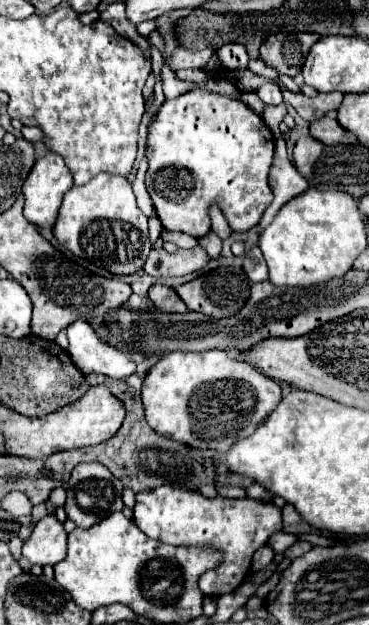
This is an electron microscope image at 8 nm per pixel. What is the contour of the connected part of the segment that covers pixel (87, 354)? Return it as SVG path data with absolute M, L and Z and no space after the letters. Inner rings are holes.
M83 321L67 329L69 347L67 353L74 365L84 374L97 373L111 379L123 379L135 371L135 361L129 353L115 349L107 343L99 343L93 327Z

